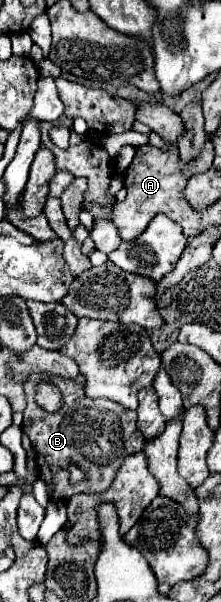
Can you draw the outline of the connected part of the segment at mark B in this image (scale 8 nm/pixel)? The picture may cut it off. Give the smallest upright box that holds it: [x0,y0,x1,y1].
[23,374,145,499]

